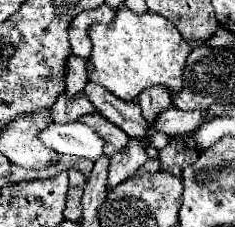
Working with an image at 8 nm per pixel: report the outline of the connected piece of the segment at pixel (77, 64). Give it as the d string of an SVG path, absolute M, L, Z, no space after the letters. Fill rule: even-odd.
M71 54L67 58L65 64L65 94L73 96L77 92L83 92L87 84L87 68L85 68L85 60Z

